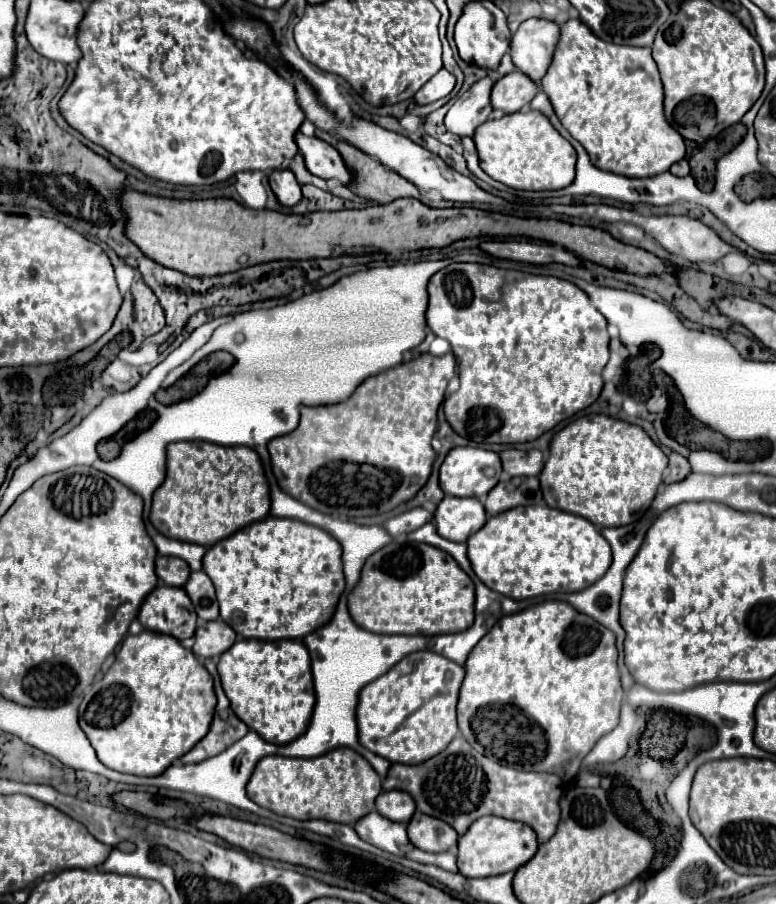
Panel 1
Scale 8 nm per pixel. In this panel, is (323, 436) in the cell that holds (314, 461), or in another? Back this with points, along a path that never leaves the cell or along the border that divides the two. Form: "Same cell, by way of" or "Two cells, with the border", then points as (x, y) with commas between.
Same cell, by way of (318, 448)

